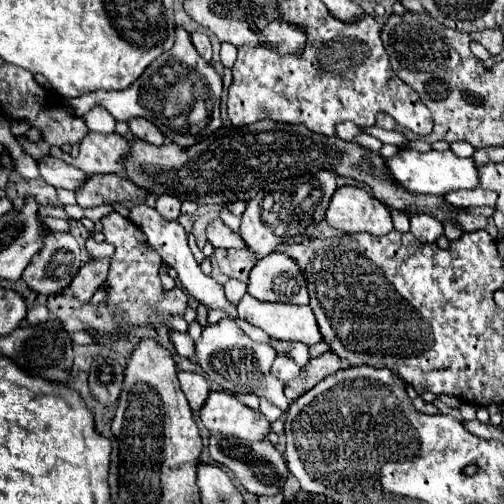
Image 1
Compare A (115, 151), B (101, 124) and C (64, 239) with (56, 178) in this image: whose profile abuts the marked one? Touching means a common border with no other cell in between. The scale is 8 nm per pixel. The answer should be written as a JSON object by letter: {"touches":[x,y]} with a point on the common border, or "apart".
{"A":{"touches":[79,169]},"B":"apart","C":"apart"}

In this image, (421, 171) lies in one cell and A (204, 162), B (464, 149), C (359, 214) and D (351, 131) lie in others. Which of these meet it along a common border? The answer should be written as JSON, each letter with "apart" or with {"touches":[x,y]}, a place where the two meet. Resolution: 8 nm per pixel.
{"A":{"touches":[405,190]},"B":{"touches":[457,155]},"C":"apart","D":"apart"}

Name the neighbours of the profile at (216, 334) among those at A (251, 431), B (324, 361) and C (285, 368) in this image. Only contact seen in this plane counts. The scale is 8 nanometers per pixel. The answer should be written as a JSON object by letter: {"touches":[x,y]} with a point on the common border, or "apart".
{"A":{"touches":[228,393]},"B":{"touches":[284,393]},"C":{"touches":[272,372]}}

